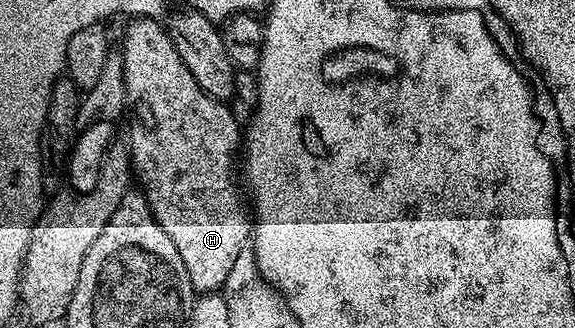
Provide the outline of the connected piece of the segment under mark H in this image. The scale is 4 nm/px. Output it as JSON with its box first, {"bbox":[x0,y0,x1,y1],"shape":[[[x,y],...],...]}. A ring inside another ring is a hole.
{"bbox":[121,19,253,294],"shape":[[[138,19],[124,30],[121,51],[126,111],[129,116],[131,112],[131,167],[138,183],[139,180],[143,183],[141,191],[153,218],[161,230],[169,234],[173,246],[177,246],[177,254],[181,254],[181,262],[185,262],[185,270],[189,270],[196,293],[215,294],[226,285],[229,270],[233,270],[233,262],[237,262],[237,254],[248,247],[253,236],[253,220],[237,179],[241,124],[239,128],[224,101],[213,99],[208,92],[201,90],[201,86],[197,86],[197,78],[193,78],[185,62],[181,62],[164,25],[159,20]]]}

